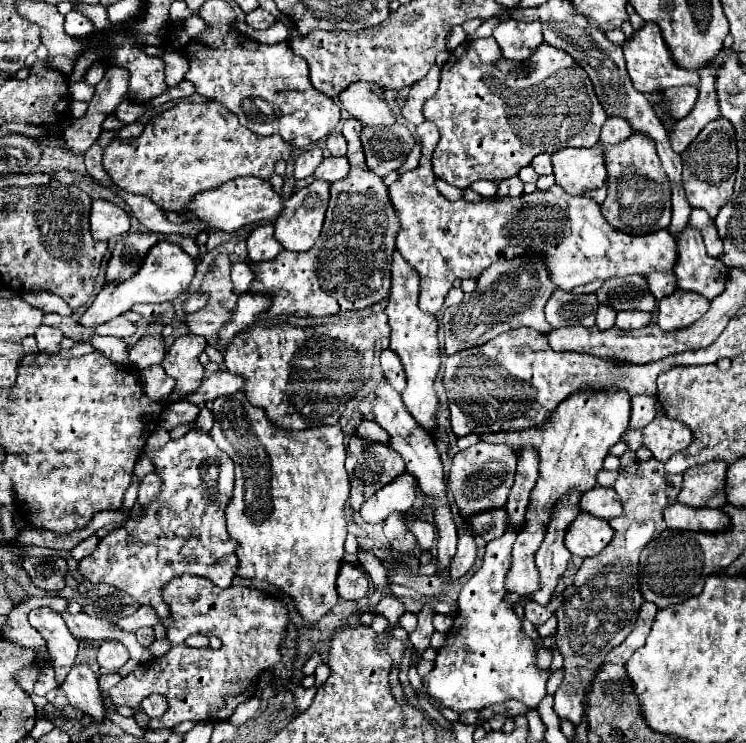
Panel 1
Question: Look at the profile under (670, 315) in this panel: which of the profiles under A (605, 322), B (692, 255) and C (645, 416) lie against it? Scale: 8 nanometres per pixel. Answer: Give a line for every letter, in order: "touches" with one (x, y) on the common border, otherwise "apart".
A: apart
B: touches (694, 292)
C: apart

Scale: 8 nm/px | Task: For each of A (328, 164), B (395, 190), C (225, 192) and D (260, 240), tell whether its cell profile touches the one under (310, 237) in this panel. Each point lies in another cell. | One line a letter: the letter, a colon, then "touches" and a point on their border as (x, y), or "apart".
A: touches (323, 180)
B: apart
C: touches (281, 214)
D: touches (276, 238)

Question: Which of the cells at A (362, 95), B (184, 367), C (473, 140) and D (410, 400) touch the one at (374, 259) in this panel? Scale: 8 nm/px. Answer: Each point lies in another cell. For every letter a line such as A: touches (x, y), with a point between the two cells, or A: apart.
A: touches (358, 120)
B: apart
C: apart
D: touches (390, 274)

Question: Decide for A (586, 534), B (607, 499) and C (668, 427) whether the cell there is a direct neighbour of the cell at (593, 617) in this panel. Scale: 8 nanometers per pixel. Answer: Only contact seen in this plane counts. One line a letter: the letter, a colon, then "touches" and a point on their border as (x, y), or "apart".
A: touches (606, 545)
B: touches (620, 502)
C: touches (658, 459)

